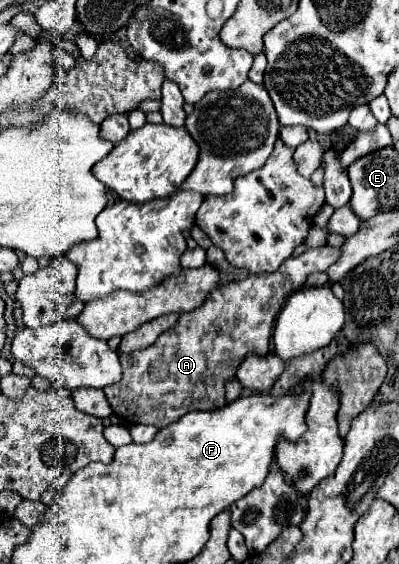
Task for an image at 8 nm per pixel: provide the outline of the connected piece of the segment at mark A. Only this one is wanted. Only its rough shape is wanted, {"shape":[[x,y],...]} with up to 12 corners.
{"shape":[[340,247],[216,287],[104,387],[126,425],[224,407],[248,353]]}

